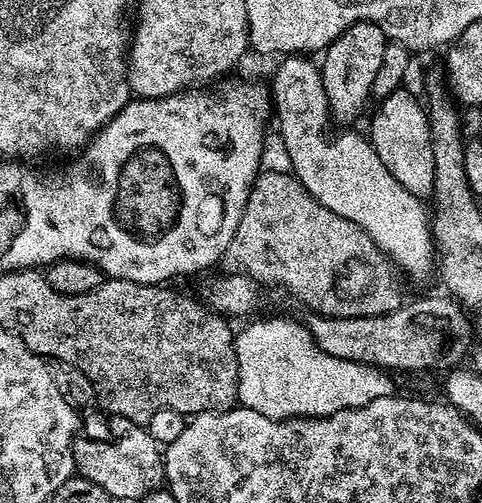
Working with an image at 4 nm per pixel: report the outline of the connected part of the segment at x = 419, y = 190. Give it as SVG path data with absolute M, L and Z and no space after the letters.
M403 87L382 97L378 103L371 116L369 131L371 145L377 150L377 158L385 162L385 170L389 170L389 174L393 174L393 178L397 178L397 182L409 190L409 194L420 198L430 197L435 182L435 167L426 107L420 97L407 93Z

